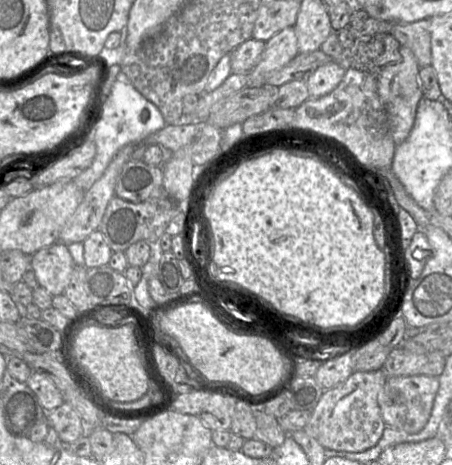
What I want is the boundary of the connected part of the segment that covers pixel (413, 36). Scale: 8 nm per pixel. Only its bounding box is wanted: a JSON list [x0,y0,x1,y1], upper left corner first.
[389,19,431,68]

